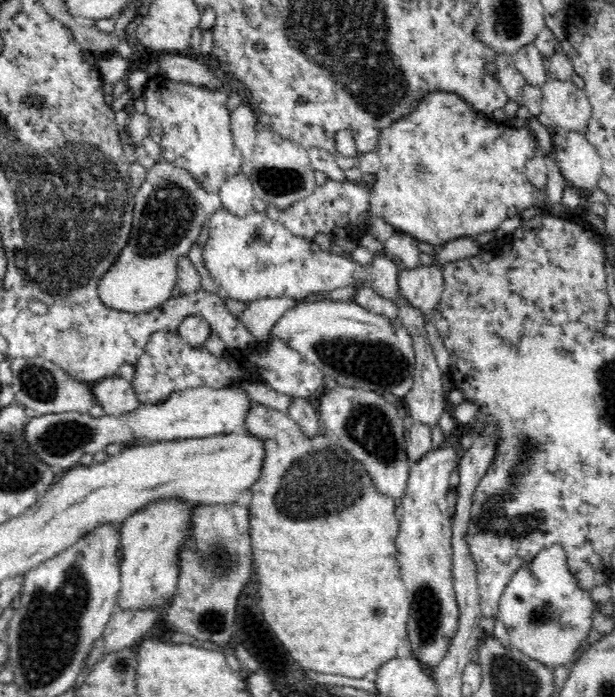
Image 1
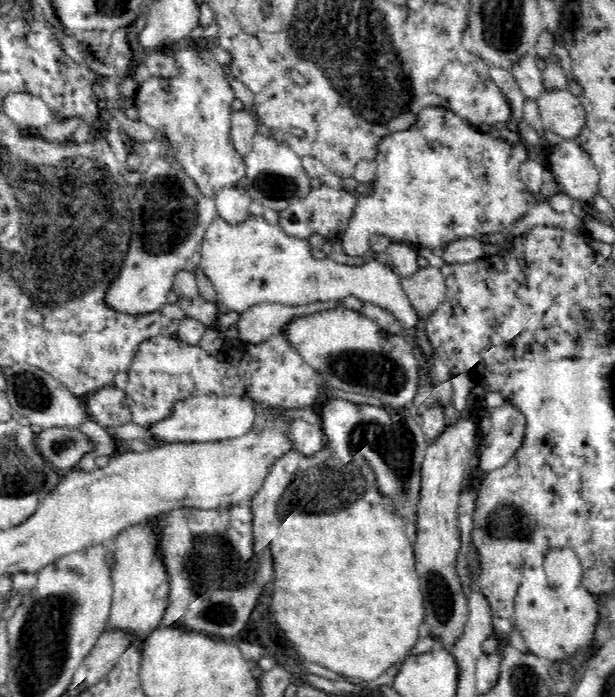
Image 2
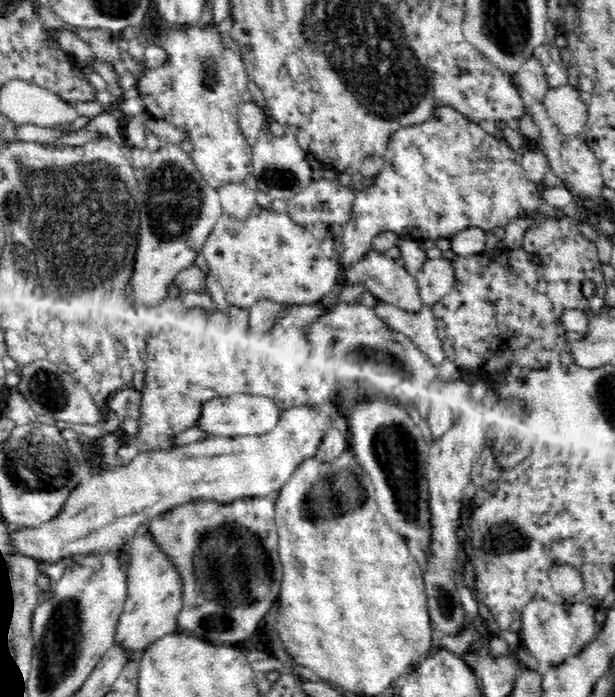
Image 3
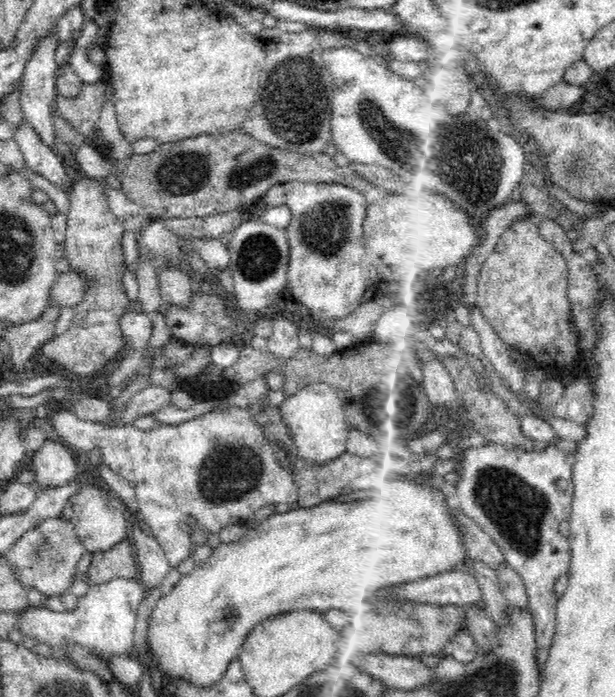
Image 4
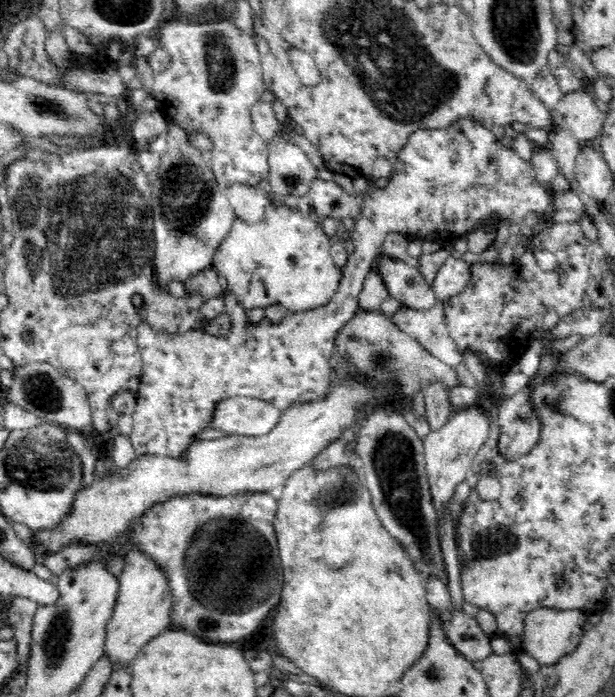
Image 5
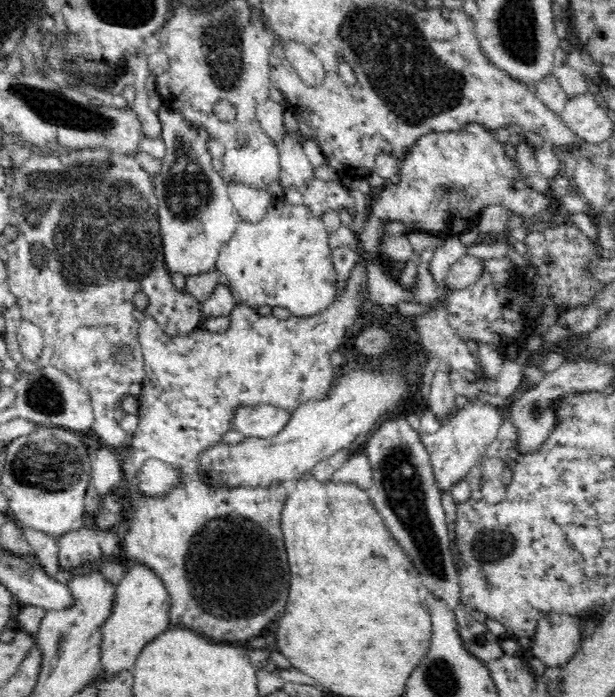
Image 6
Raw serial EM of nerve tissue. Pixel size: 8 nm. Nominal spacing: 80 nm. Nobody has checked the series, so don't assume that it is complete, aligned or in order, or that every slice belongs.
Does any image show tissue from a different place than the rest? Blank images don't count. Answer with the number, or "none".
4

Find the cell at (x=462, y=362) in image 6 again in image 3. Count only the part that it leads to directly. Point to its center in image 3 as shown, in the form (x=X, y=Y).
(x=421, y=328)

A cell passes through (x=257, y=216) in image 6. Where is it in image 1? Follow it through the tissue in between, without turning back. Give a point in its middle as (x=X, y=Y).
(x=237, y=195)

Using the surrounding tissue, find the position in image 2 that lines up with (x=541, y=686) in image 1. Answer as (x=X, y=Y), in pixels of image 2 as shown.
(x=549, y=680)

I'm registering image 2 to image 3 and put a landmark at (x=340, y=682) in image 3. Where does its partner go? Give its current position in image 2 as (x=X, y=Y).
(x=341, y=675)

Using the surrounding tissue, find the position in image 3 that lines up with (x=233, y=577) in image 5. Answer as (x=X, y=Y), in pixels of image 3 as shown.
(x=240, y=578)

